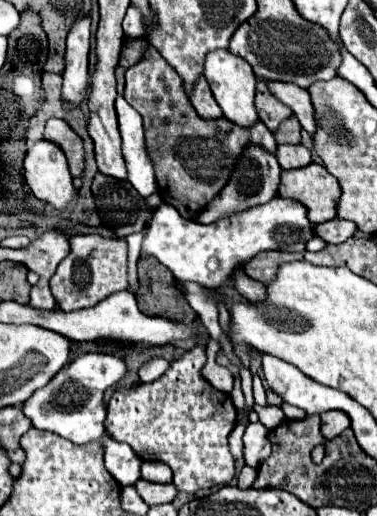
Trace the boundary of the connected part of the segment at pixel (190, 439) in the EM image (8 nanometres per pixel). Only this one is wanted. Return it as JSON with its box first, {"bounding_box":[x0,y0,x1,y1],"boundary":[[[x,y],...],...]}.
{"bounding_box":[105,340,237,494],"boundary":[[[199,340],[197,346],[185,352],[179,360],[171,362],[169,370],[159,380],[149,384],[139,384],[133,388],[117,388],[113,398],[109,400],[107,420],[105,420],[105,428],[115,440],[129,444],[141,460],[165,462],[173,470],[175,488],[189,494],[195,494],[199,490],[209,490],[215,486],[225,486],[235,478],[235,460],[229,452],[227,438],[237,424],[237,408],[233,406],[229,394],[217,392],[203,378],[201,370],[205,362],[207,362],[205,340]]]}

